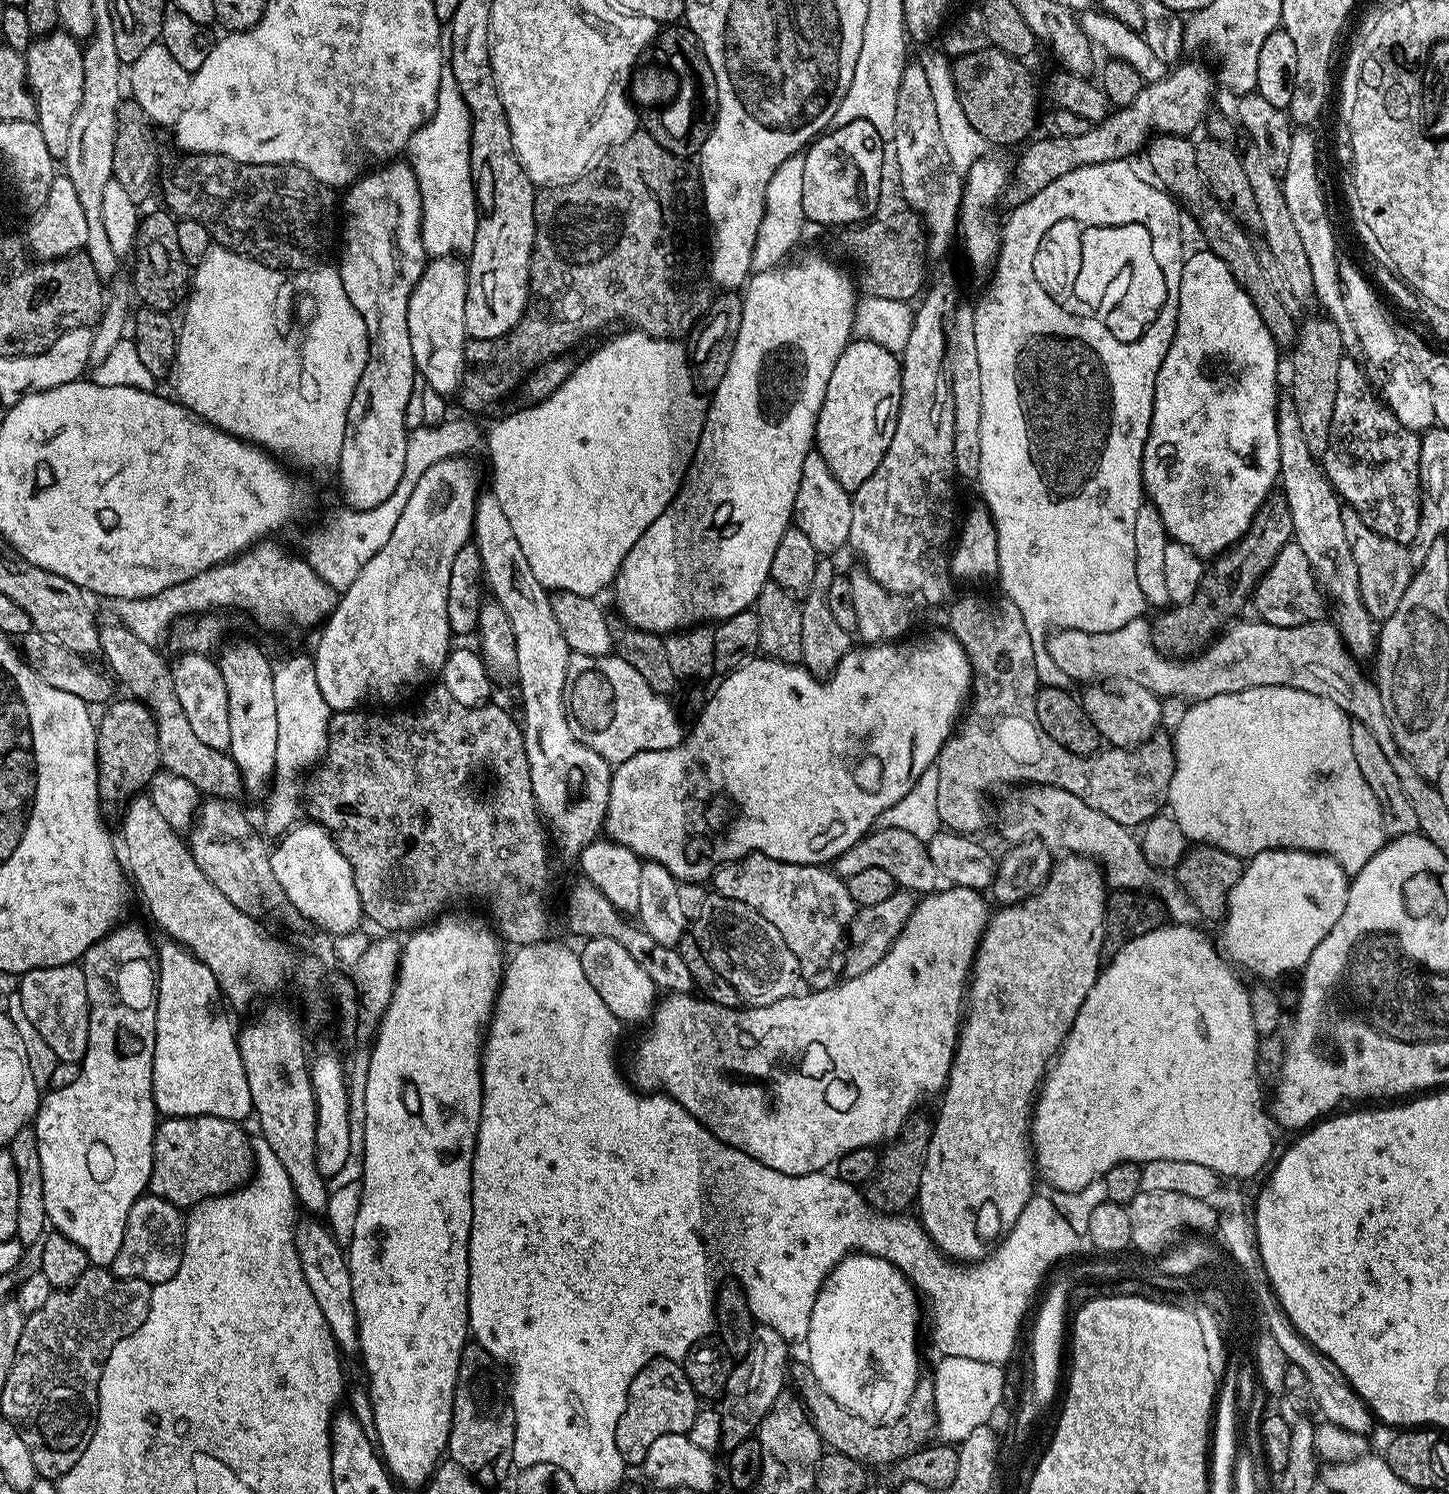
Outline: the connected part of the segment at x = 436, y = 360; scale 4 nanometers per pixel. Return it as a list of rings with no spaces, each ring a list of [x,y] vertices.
[[[438,256],[429,259],[422,270],[422,278],[410,294],[406,310],[406,322],[410,322],[410,347],[414,350],[414,362],[419,379],[433,388],[442,397],[448,398],[459,389],[460,378],[464,374],[464,346],[469,339],[466,330],[466,290],[468,270],[463,259],[456,256]]]

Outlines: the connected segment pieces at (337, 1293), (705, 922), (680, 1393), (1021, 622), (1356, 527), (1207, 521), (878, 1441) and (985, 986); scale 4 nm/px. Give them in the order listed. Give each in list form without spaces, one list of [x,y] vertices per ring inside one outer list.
[[[304,1219],[295,1225],[294,1235],[298,1250],[298,1262],[302,1266],[306,1286],[310,1286],[310,1294],[314,1294],[314,1302],[318,1302],[318,1306],[322,1310],[322,1318],[326,1318],[326,1322],[330,1326],[330,1334],[334,1334],[336,1347],[344,1354],[355,1353],[358,1348],[356,1339],[358,1318],[354,1310],[354,1290],[350,1286],[350,1270],[345,1249],[334,1239],[321,1221],[320,1224],[316,1221],[319,1219]]]
[[[717,894],[705,895],[702,910],[694,918],[690,932],[710,966],[738,990],[745,1005],[770,1006],[797,991],[796,983],[802,980],[798,958],[778,930],[750,906]]]
[[[657,1358],[643,1365],[632,1377],[626,1410],[622,1418],[618,1418],[618,1426],[614,1430],[616,1445],[625,1465],[643,1465],[646,1450],[650,1450],[650,1445],[662,1438],[662,1434],[688,1433],[690,1426],[694,1426],[697,1411],[698,1397],[677,1361]]]
[[[1000,594],[982,601],[966,596],[951,606],[948,624],[949,631],[954,638],[958,638],[972,667],[972,690],[970,703],[956,731],[942,746],[934,765],[938,770],[938,818],[947,831],[980,834],[976,832],[982,831],[988,824],[988,788],[1000,788],[1003,784],[1016,786],[1021,782],[1025,785],[1049,784],[1068,790],[1070,794],[1082,798],[1086,806],[1106,814],[1106,818],[1114,818],[1114,822],[1129,830],[1135,829],[1135,824],[1143,826],[1153,816],[1161,815],[1161,808],[1168,803],[1171,776],[1176,766],[1173,741],[1167,735],[1164,737],[1163,734],[1157,734],[1145,744],[1137,744],[1135,748],[1108,746],[1088,756],[1064,749],[1046,734],[1035,714],[1038,648],[1032,643],[1025,618],[1018,606]]]
[[[1342,507],[1342,526],[1346,530],[1346,542],[1352,551],[1354,566],[1358,568],[1360,597],[1373,621],[1383,622],[1398,610],[1398,604],[1412,581],[1414,565],[1409,547],[1382,534],[1378,534],[1353,508]]]
[[[1201,250],[1193,254],[1185,255],[1182,266],[1182,282],[1178,290],[1178,314],[1176,315],[1176,329],[1174,338],[1170,342],[1170,350],[1166,350],[1166,358],[1162,358],[1162,366],[1158,370],[1156,389],[1154,390],[1154,404],[1152,406],[1152,421],[1144,446],[1144,457],[1140,479],[1143,491],[1147,499],[1158,510],[1162,522],[1169,537],[1175,543],[1186,546],[1195,556],[1201,558],[1215,558],[1228,551],[1232,545],[1237,544],[1246,534],[1246,530],[1252,525],[1252,519],[1256,512],[1264,505],[1265,498],[1277,487],[1280,474],[1278,462],[1278,426],[1276,425],[1276,401],[1278,399],[1278,385],[1276,371],[1280,365],[1282,356],[1278,351],[1278,345],[1266,330],[1266,322],[1258,314],[1254,302],[1238,286],[1234,274],[1230,274],[1230,266],[1218,258],[1218,254]]]
[[[793,1363],[790,1368],[790,1384],[798,1393],[808,1418],[818,1435],[833,1452],[841,1452],[854,1458],[861,1466],[868,1464],[892,1464],[906,1459],[919,1448],[925,1447],[936,1432],[936,1407],[934,1406],[934,1382],[931,1375],[921,1375],[914,1386],[914,1394],[902,1414],[892,1424],[871,1424],[854,1416],[850,1410],[840,1408],[834,1398],[830,1398],[820,1388],[807,1363]]]
[[[1065,855],[1064,860],[1055,865],[1052,869],[1052,873],[1048,875],[1048,881],[1046,881],[1037,892],[1032,895],[1029,900],[1025,900],[1022,904],[1009,904],[1007,906],[997,907],[996,913],[991,913],[990,919],[984,925],[984,937],[981,938],[976,945],[976,958],[970,965],[970,985],[972,989],[967,989],[966,992],[966,1015],[962,1020],[962,1027],[960,1035],[954,1044],[954,1051],[952,1054],[952,1069],[950,1074],[946,1078],[946,1087],[942,1093],[942,1099],[944,1101],[940,1104],[940,1113],[934,1116],[934,1127],[932,1129],[932,1137],[930,1138],[930,1146],[928,1147],[928,1153],[926,1154],[926,1166],[922,1170],[922,1186],[920,1187],[920,1194],[918,1197],[918,1219],[923,1224],[925,1230],[928,1232],[928,1237],[940,1247],[940,1251],[945,1256],[957,1261],[957,1262],[975,1262],[983,1260],[985,1256],[989,1255],[990,1249],[999,1241],[1001,1238],[1008,1235],[1008,1232],[1018,1222],[1018,1218],[1022,1214],[1022,1210],[1026,1206],[1026,1202],[1034,1194],[1034,1188],[1032,1188],[1032,1176],[1034,1180],[1034,1149],[1032,1147],[1032,1141],[1030,1139],[1030,1129],[1032,1126],[1032,1113],[1034,1111],[1034,1097],[1039,1093],[1041,1083],[1052,1063],[1056,1059],[1057,1052],[1060,1051],[1064,1046],[1064,1040],[1070,1034],[1070,1030],[1074,1026],[1074,1018],[1078,1018],[1078,1010],[1082,1010],[1082,1002],[1086,1002],[1086,994],[1090,994],[1090,990],[1094,986],[1094,982],[1100,977],[1100,969],[1102,967],[1102,959],[1100,955],[1106,951],[1106,945],[1104,943],[1104,909],[1106,907],[1106,885],[1104,882],[1104,873],[1098,867],[1095,859],[1086,856],[1069,856]]]

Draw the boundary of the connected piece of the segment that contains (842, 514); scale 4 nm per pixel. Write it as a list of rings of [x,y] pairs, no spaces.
[[[811,451],[802,462],[802,482],[798,482],[798,498],[794,498],[792,511],[794,526],[810,538],[817,554],[832,554],[848,544],[850,522],[852,521],[852,497],[848,491],[830,474],[826,458],[818,451]]]

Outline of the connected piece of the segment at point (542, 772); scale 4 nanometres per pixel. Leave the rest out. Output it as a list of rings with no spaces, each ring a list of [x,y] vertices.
[[[490,490],[481,491],[474,510],[474,543],[482,558],[484,578],[487,589],[492,590],[495,603],[506,610],[506,618],[510,618],[510,626],[514,630],[514,646],[516,647],[516,666],[514,676],[520,679],[520,700],[524,703],[524,720],[522,716],[522,731],[526,758],[530,766],[530,782],[532,793],[536,799],[536,807],[550,829],[554,848],[564,856],[579,857],[580,851],[586,845],[601,835],[604,818],[608,812],[608,798],[612,793],[613,765],[603,760],[590,746],[582,746],[568,725],[566,711],[566,670],[570,649],[566,638],[562,638],[562,630],[558,630],[558,618],[554,618],[554,610],[550,599],[549,589],[543,588],[534,578],[526,557],[522,555],[522,546],[518,546],[518,538],[510,526],[502,502]]]

